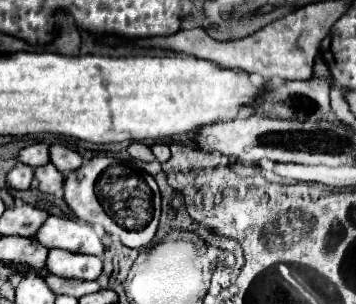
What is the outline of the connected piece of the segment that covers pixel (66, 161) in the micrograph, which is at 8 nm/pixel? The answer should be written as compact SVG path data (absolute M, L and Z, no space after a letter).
M53 145L49 149L49 155L51 155L51 163L61 171L61 173L69 173L69 171L75 171L81 167L83 163L83 157L77 153L77 151L71 151L63 145Z

